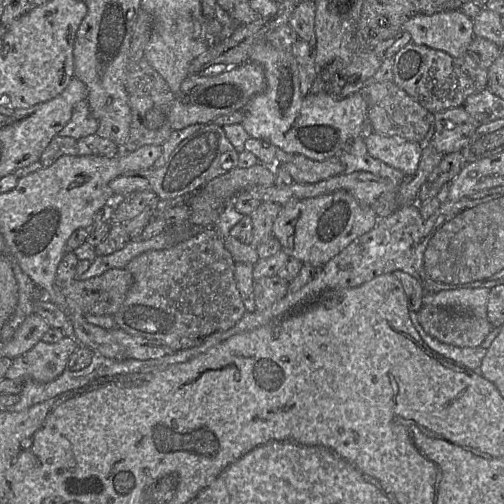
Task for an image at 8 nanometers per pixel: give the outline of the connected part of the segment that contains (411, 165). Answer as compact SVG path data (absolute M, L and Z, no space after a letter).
M374 131L365 137L365 144L370 156L405 175L412 175L417 170L422 156L423 144L384 136Z

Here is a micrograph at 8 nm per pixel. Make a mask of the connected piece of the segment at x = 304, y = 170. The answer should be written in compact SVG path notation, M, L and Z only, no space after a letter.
M294 155L292 160L275 165L287 171L295 183L310 184L342 174L344 165L338 155L322 161L312 160L303 155Z

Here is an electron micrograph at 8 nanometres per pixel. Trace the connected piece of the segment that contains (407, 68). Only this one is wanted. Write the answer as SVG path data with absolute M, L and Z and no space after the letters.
M411 42L400 49L393 59L392 81L432 114L463 106L469 95L482 91L488 84L487 69L478 65L468 53L453 57Z

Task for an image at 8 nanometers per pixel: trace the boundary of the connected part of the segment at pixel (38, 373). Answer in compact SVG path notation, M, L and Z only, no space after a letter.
M65 336L56 343L40 340L29 351L13 359L6 379L51 382L63 373L79 345L73 336Z

